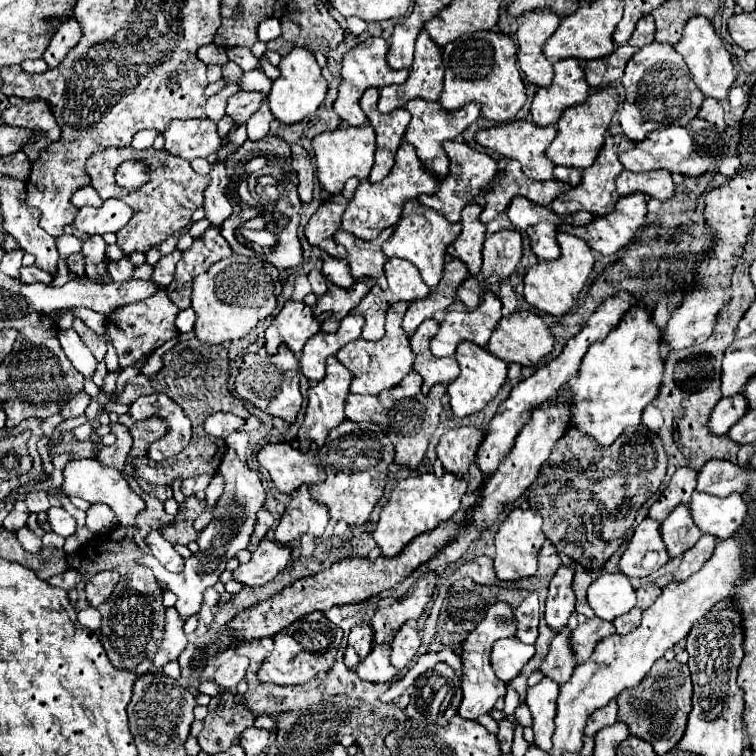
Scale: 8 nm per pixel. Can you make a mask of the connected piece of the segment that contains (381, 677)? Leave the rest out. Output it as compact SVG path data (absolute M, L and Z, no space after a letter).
M376 644L372 652L356 666L356 674L374 684L392 682L398 676L398 670L390 664L390 648L378 648Z

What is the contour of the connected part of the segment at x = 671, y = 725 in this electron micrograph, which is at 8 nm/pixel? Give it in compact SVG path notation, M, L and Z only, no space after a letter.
M660 658L638 686L624 690L616 700L620 706L618 720L628 724L630 734L652 742L654 752L664 754L666 750L672 750L684 736L686 720L692 710L690 670L686 664Z

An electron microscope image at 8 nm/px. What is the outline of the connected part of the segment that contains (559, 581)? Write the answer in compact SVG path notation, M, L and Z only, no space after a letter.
M572 560L570 564L562 564L558 572L554 574L550 588L548 588L548 598L546 598L546 622L550 628L556 632L566 626L570 614L574 612L576 606L576 596L572 590L572 580L574 580L574 566L576 562Z

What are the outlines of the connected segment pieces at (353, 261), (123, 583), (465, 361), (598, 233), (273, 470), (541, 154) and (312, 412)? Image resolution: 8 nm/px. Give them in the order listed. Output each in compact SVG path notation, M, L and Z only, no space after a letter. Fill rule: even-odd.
M340 230L340 232L336 232L336 242L346 248L348 266L350 266L350 272L354 278L370 276L370 278L376 278L382 288L386 288L386 280L384 280L386 256L380 250L380 246L384 242L382 236L378 236L372 242L364 242L364 240L358 240L356 236L350 236Z
M142 492L146 508L138 514L138 520L134 526L118 526L110 534L100 534L90 540L82 548L82 566L90 566L94 570L116 570L120 574L120 582L114 586L112 596L98 606L102 614L102 636L100 642L110 658L110 662L116 668L134 670L142 660L152 658L164 636L164 604L162 604L162 588L158 580L154 578L152 570L140 564L140 558L150 554L150 548L146 546L146 536L156 530L162 532L162 526L168 526L174 522L172 516L164 512L164 506L158 498Z
M462 342L458 344L456 350L456 360L460 364L460 376L448 384L448 396L450 396L450 406L452 412L458 418L466 418L470 414L480 412L500 390L500 386L506 382L506 372L508 366L504 360L496 358L494 354L490 354L486 348L476 346L474 342Z
M628 194L616 202L614 212L594 218L588 226L562 226L570 234L580 236L592 250L612 256L626 248L646 222L644 194Z
M288 442L266 444L256 454L262 468L268 470L274 486L290 494L302 484L314 484L326 480L326 472L312 454L304 454L292 448Z
M512 120L512 122L506 122L506 124L500 124L500 126L492 126L492 128L486 128L486 130L480 130L474 140L492 150L492 152L498 152L506 158L512 158L512 160L518 160L522 164L522 170L524 174L530 178L530 180L552 180L554 178L554 162L546 158L546 148L550 146L550 142L556 138L556 128L554 126L536 126L532 122L526 122L526 120Z
M330 356L330 360L326 360L326 376L324 376L324 380L320 380L316 386L308 388L306 416L304 416L304 422L302 422L300 430L298 430L300 440L312 440L316 446L322 446L328 432L344 422L344 400L348 396L350 380L352 380L352 372L346 366L342 366L334 356Z

